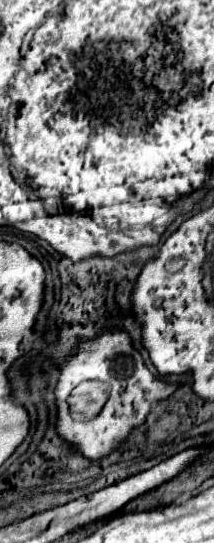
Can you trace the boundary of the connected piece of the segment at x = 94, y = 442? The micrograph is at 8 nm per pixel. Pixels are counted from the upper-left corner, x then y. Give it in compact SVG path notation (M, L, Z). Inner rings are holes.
M104 331L104 335L98 337L96 341L84 343L76 351L74 357L66 359L60 365L60 369L62 373L60 373L56 393L54 393L56 403L58 403L58 433L66 441L70 441L78 451L82 451L82 455L88 459L98 459L98 457L108 455L120 441L126 439L126 435L130 433L134 425L140 425L146 419L150 405L154 401L168 397L176 389L174 385L166 385L164 379L148 371L140 353L132 347L130 337L120 331L114 331L114 333ZM84 381L110 383L108 399L104 407L100 409L100 413L94 417L86 417L68 407L68 397L72 389Z

